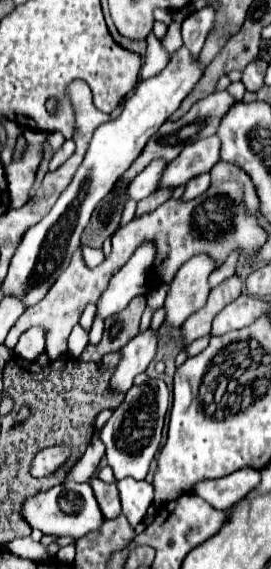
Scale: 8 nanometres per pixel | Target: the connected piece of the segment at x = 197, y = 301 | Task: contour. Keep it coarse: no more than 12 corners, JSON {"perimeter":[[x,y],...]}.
{"perimeter":[[201,253],[177,271],[165,299],[181,327],[209,295],[215,261]]}

